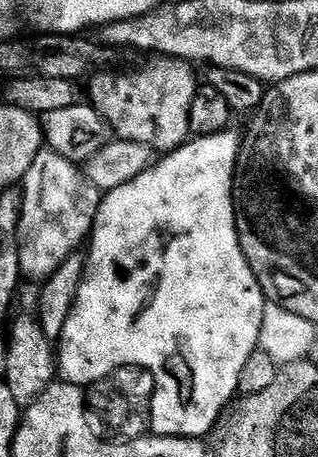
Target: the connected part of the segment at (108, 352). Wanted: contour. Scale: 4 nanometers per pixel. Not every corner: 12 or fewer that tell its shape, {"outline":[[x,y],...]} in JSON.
{"outline":[[240,138],[107,191],[58,374],[203,439],[260,345]]}

